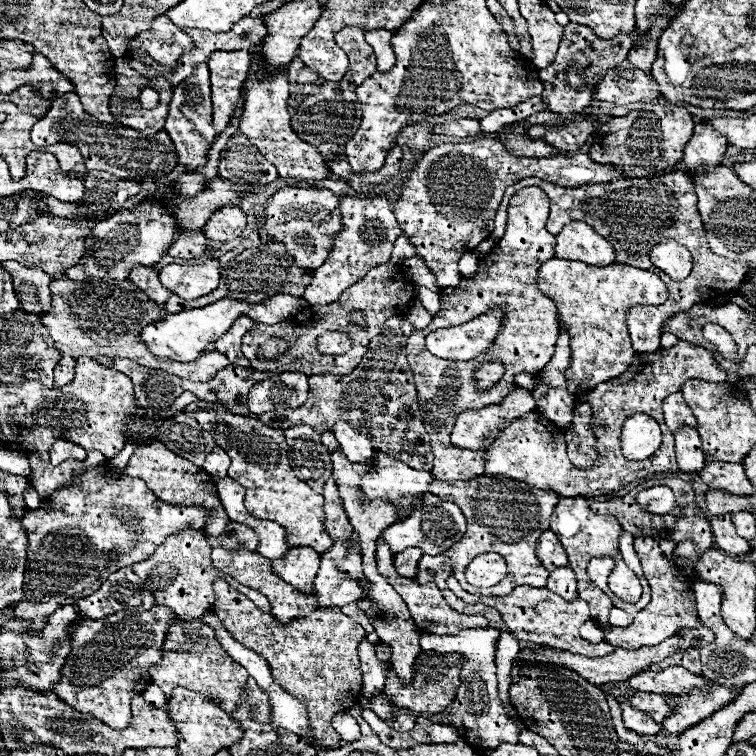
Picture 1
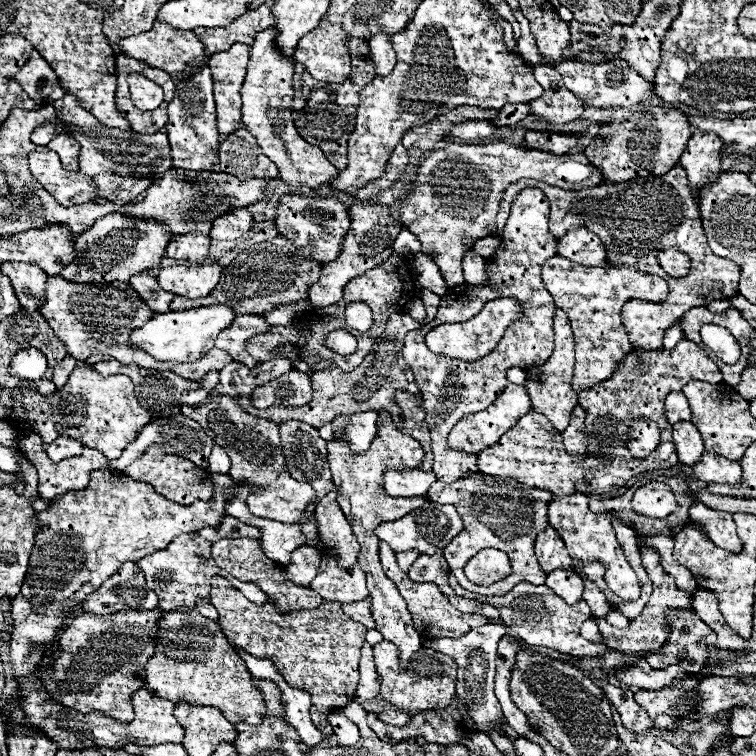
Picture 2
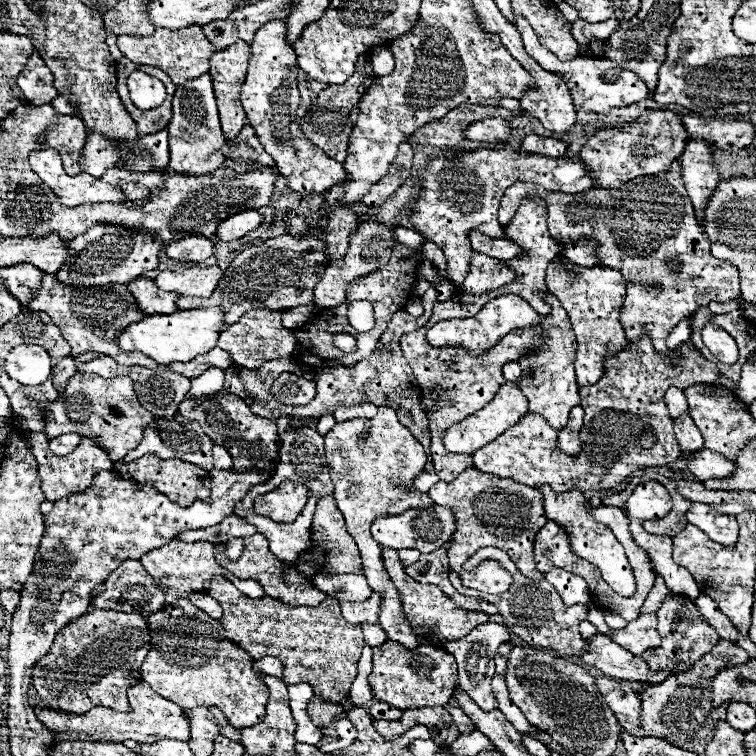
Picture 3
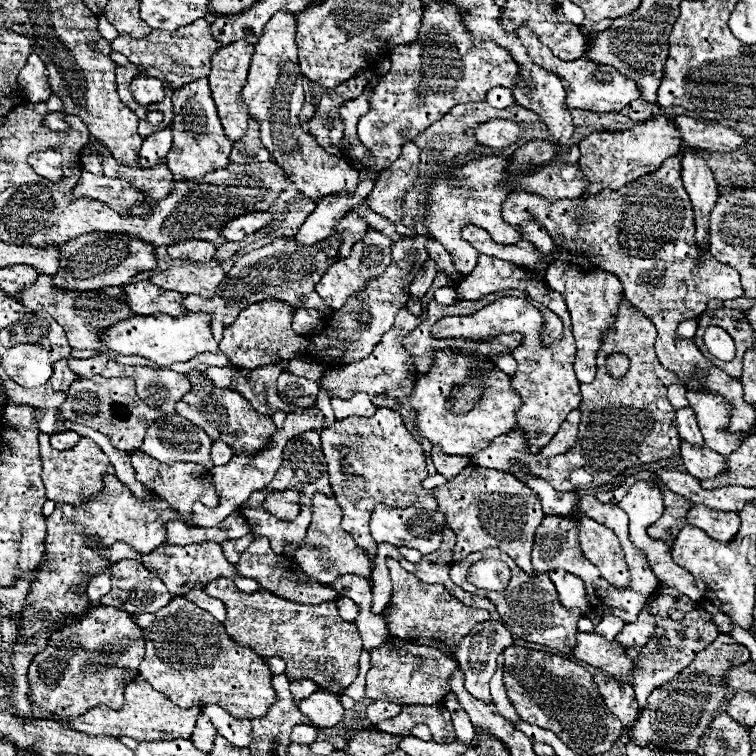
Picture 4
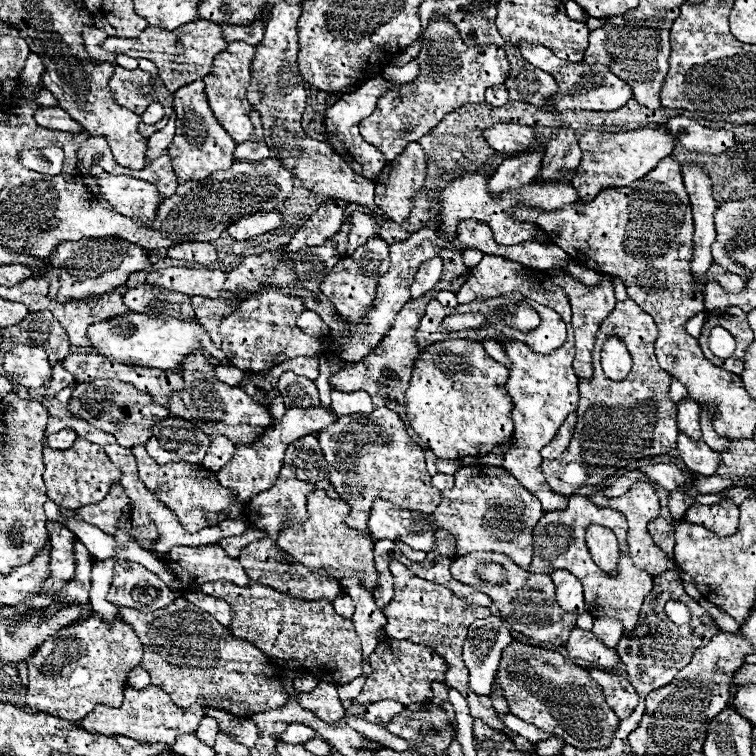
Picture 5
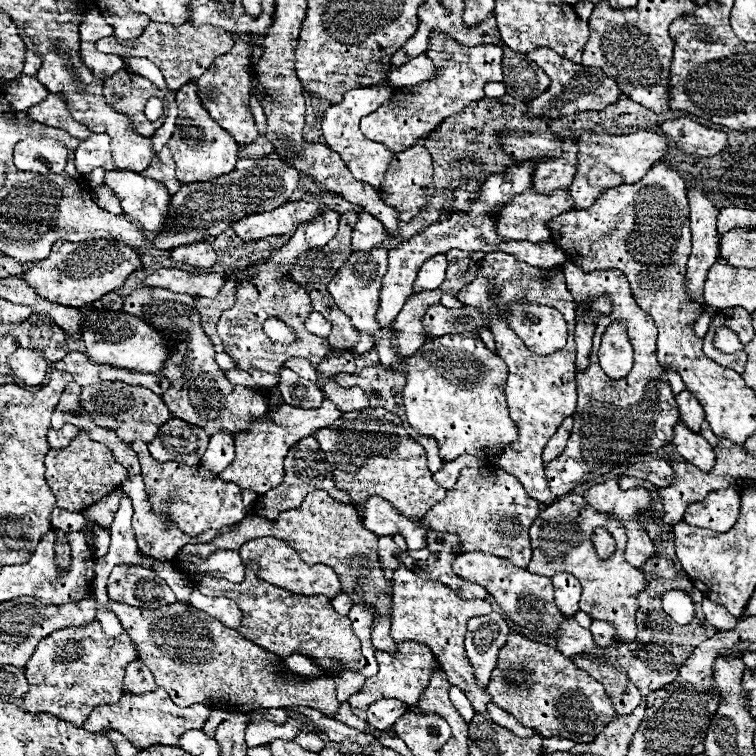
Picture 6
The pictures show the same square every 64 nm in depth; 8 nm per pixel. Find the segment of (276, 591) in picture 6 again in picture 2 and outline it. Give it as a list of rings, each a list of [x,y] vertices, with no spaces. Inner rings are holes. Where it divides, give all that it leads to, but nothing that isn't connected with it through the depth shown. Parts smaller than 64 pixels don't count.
[[[214,576],[210,602],[218,610],[218,624],[226,638],[250,652],[256,658],[268,658],[288,682],[290,688],[306,690],[312,696],[312,720],[322,732],[324,740],[332,736],[332,728],[324,714],[344,708],[354,700],[358,686],[360,648],[364,644],[366,628],[350,620],[340,604],[324,602],[320,608],[302,610],[292,614],[278,614],[272,602],[262,606],[246,600],[226,578]]]

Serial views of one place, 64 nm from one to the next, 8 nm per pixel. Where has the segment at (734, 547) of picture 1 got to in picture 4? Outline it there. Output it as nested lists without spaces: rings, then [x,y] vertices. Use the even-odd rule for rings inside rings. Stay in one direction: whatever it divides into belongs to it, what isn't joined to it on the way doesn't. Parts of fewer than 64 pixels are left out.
[[[696,504],[688,510],[686,516],[688,524],[702,528],[710,538],[720,540],[720,542],[728,542],[736,538],[740,520],[736,512],[718,512],[712,508],[706,508],[702,504]]]

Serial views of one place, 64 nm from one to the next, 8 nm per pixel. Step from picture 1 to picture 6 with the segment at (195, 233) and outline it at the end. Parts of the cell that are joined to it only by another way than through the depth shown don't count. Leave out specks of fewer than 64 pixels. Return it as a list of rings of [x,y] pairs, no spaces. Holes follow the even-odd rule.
[[[208,242],[184,244],[182,248],[174,248],[170,254],[172,254],[172,260],[176,262],[184,262],[184,264],[206,268],[206,270],[216,264],[216,252]]]

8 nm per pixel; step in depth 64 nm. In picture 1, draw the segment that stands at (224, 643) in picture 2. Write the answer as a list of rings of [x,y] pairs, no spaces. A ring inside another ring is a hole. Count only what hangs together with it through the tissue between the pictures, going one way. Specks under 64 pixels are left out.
[[[176,620],[170,626],[162,664],[152,668],[150,676],[152,676],[152,684],[160,686],[166,692],[166,696],[170,696],[172,688],[176,686],[190,688],[194,692],[218,696],[218,700],[222,700],[222,706],[230,714],[236,710],[236,700],[244,692],[248,680],[248,672],[220,648],[218,640],[214,638],[214,630],[202,624],[200,620],[196,622]]]

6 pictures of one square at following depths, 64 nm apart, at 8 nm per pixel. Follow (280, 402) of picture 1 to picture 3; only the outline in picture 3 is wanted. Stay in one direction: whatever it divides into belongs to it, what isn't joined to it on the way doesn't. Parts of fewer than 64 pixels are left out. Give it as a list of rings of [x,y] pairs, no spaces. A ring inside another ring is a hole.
[[[282,372],[272,384],[274,398],[288,406],[308,404],[314,398],[314,392],[316,392],[316,388],[314,388],[312,380],[306,380],[292,372]]]

